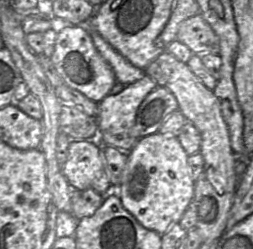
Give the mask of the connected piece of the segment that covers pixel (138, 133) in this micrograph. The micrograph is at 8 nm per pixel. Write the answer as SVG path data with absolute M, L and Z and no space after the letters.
M156 86L137 110L133 135L141 139L158 133L166 118L178 108L178 101L174 94L165 87Z

